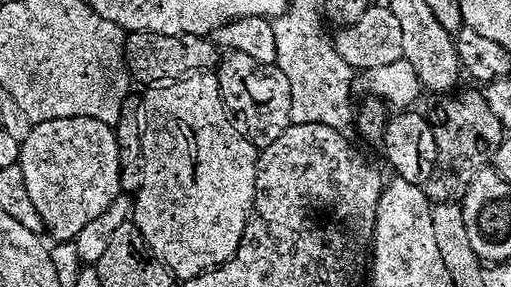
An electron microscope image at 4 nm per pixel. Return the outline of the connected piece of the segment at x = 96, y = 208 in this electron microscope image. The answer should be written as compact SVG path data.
M60 117L52 121L35 123L31 133L18 149L18 161L24 173L24 189L36 205L36 213L43 228L50 230L54 239L73 241L80 229L103 213L120 194L120 153L116 145L114 128L109 123L92 117Z

